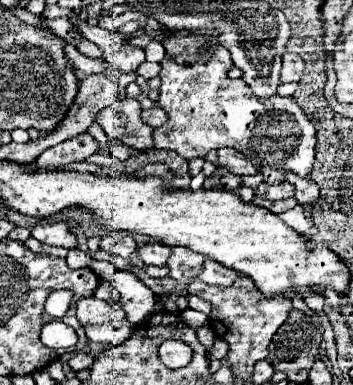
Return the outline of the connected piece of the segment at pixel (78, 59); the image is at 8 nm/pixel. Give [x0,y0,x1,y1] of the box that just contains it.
[65,44,105,75]

